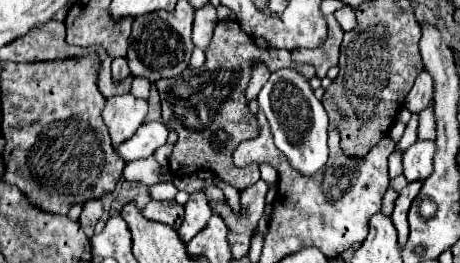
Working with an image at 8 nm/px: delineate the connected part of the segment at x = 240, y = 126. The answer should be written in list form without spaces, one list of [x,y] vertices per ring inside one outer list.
[[[221,20],[215,28],[213,40],[207,48],[207,62],[199,70],[187,68],[177,78],[163,78],[157,84],[163,106],[163,122],[179,134],[177,146],[169,158],[169,168],[175,176],[189,176],[199,170],[211,170],[225,184],[243,190],[259,180],[259,164],[239,168],[231,162],[233,150],[257,134],[257,120],[247,112],[245,90],[251,80],[251,72],[257,64],[265,64],[269,72],[281,68],[297,68],[305,78],[315,76],[313,66],[297,66],[287,50],[259,48],[251,36],[247,36],[235,20]]]

